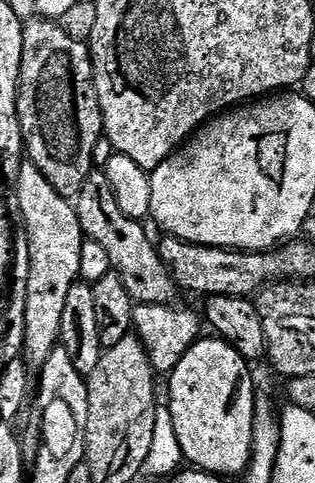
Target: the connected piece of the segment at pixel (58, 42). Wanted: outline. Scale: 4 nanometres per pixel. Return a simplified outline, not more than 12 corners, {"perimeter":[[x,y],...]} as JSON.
{"perimeter":[[60,21],[23,25],[17,115],[62,192],[100,123],[91,63]]}

